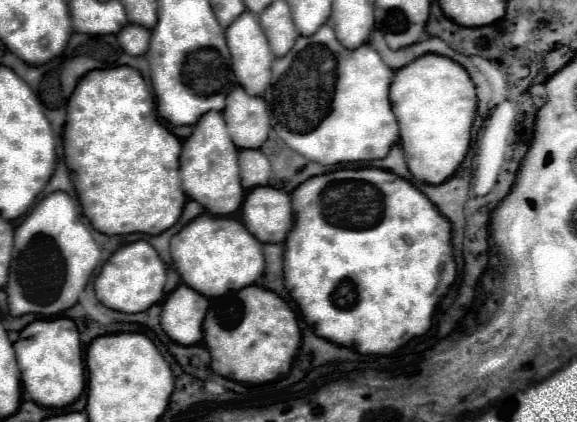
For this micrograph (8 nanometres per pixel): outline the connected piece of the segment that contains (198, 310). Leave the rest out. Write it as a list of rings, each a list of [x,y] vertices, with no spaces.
[[[180,284],[164,302],[160,314],[162,330],[182,346],[194,346],[202,340],[202,322],[208,310],[208,298]]]

